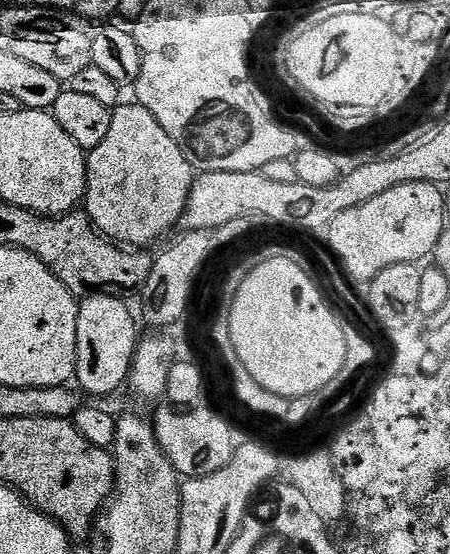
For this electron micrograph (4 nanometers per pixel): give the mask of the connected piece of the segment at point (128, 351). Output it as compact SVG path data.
M89 294L78 303L75 326L75 384L82 393L109 396L129 379L129 368L139 343L133 312L117 294Z

